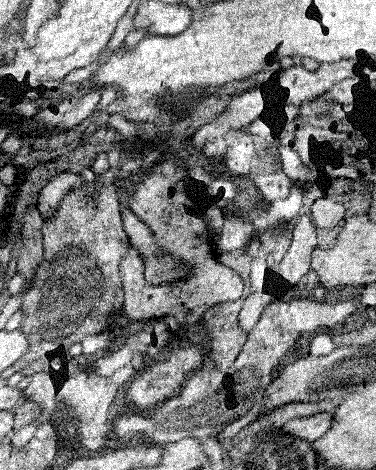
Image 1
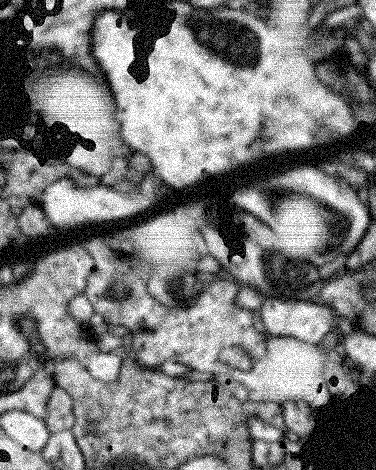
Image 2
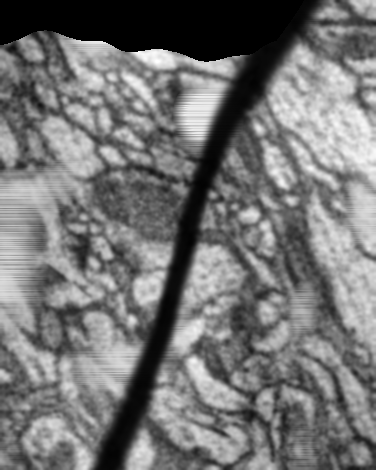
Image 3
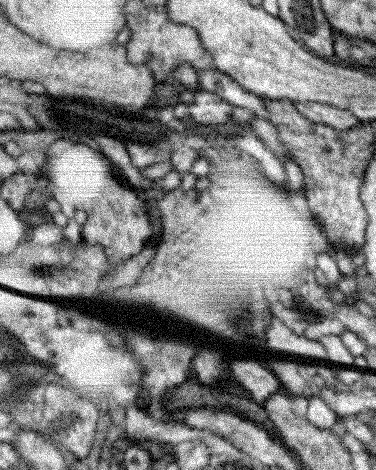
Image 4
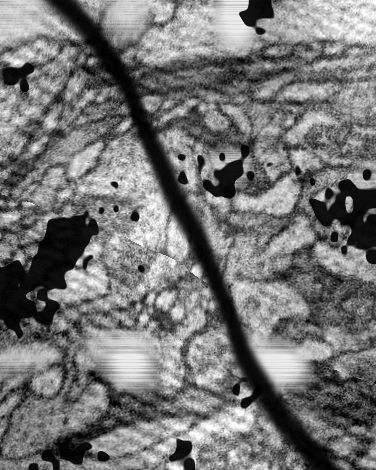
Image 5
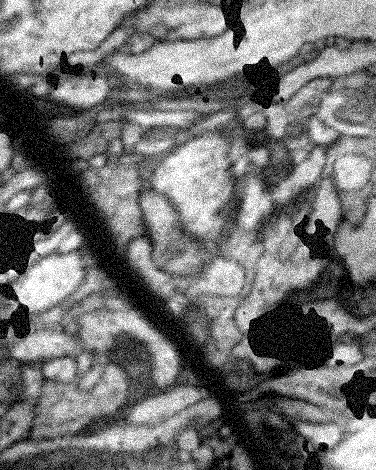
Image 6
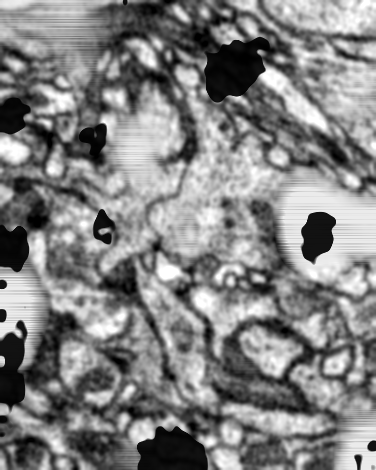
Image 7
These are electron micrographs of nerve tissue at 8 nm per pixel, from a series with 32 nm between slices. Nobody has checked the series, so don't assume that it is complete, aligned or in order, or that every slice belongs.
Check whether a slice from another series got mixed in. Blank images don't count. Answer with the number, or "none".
2

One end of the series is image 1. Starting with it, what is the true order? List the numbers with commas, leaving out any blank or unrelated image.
1, 6, 3, 5, 4, 7

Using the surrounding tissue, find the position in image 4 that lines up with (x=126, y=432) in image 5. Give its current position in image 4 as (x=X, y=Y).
(x=247, y=430)

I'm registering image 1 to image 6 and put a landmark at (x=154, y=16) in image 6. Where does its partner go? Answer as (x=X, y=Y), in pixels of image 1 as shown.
(x=139, y=14)

